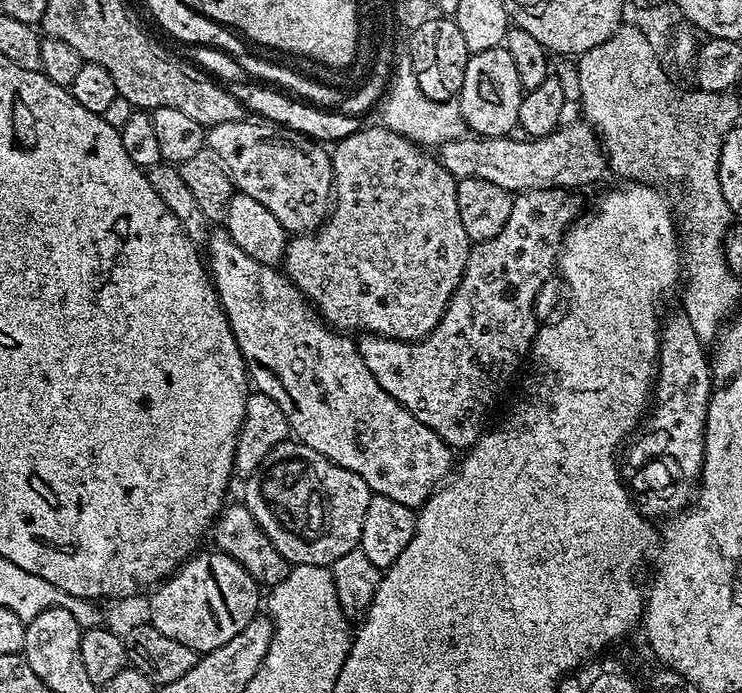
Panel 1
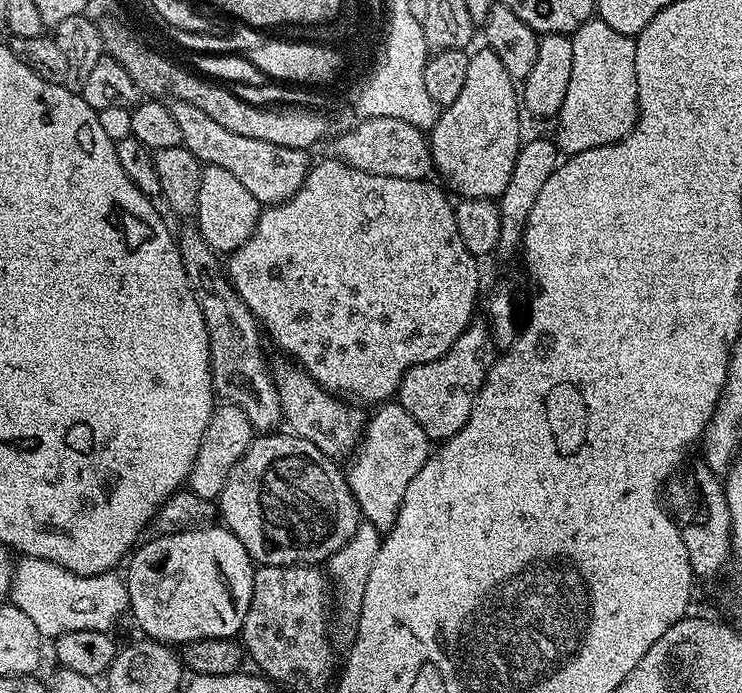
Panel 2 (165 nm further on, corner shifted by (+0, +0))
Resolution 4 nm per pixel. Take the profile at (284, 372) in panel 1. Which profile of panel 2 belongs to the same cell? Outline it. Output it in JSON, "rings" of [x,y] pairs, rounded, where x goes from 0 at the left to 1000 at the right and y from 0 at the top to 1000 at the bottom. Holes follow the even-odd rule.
{"rings":[[[383,524],[388,525],[377,525],[373,531],[371,527],[365,532],[365,540],[372,551],[375,574],[383,593],[381,608],[389,612],[387,616],[398,628],[412,632],[412,638],[423,638],[423,644],[429,644],[434,655],[449,661],[460,661],[458,658],[464,657],[468,659],[485,639],[485,631],[491,626],[492,590],[478,582],[465,580],[457,571],[449,571],[398,524]]]}

